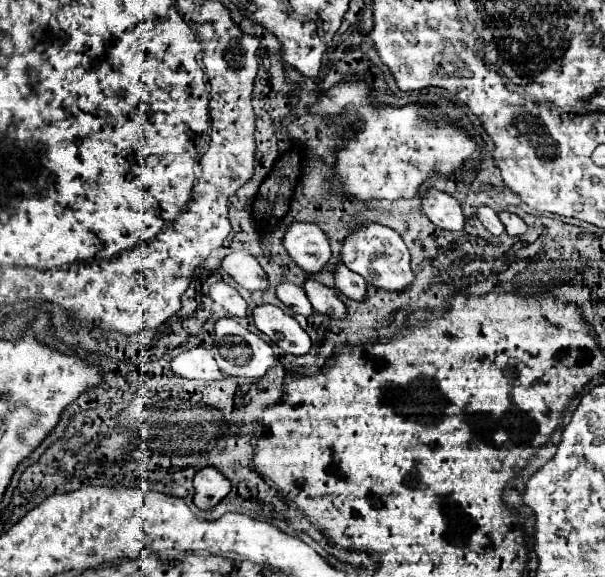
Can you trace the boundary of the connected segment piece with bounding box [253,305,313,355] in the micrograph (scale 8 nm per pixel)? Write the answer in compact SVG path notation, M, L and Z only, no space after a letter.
M257 305L253 309L253 321L257 329L285 353L305 355L313 347L311 337L301 329L301 325L275 305Z

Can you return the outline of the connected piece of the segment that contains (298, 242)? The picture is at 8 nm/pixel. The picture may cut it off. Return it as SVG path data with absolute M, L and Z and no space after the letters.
M293 223L283 237L283 245L291 259L307 273L319 273L331 259L329 241L313 223Z

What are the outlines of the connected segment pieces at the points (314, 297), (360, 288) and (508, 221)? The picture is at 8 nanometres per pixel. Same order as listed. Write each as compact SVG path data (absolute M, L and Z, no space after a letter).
M307 281L303 285L313 309L317 313L329 315L333 319L345 319L347 317L347 307L343 305L343 301L337 297L335 289L329 289L317 281Z
M343 263L337 265L335 269L335 287L337 291L341 291L345 297L353 299L353 301L363 301L367 297L367 283L361 275L351 273Z
M503 211L503 213L499 213L499 219L503 221L503 225L505 225L505 231L509 233L509 235L513 235L513 237L519 237L519 235L523 235L523 233L527 233L527 223L519 217L519 215L515 215L515 213L507 213L507 211Z

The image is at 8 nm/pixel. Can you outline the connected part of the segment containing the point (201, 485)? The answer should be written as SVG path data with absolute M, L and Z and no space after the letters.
M203 467L201 471L197 471L193 487L195 487L193 503L199 509L211 509L231 491L229 479L223 473L219 473L215 467Z

